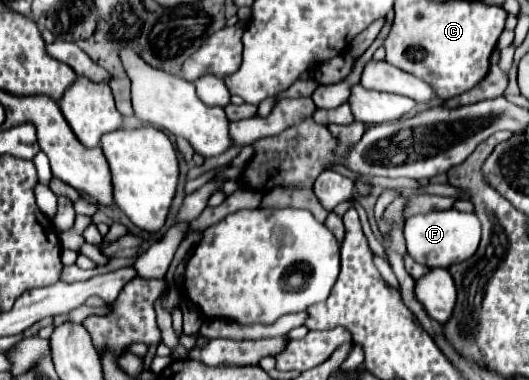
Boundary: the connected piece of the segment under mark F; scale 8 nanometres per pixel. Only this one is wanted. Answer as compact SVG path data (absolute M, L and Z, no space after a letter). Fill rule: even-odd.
M454 208L434 210L434 212L410 216L404 226L404 236L406 236L408 254L418 264L424 264L428 268L448 268L456 262L468 260L476 252L482 236L482 226L476 214L460 212Z

